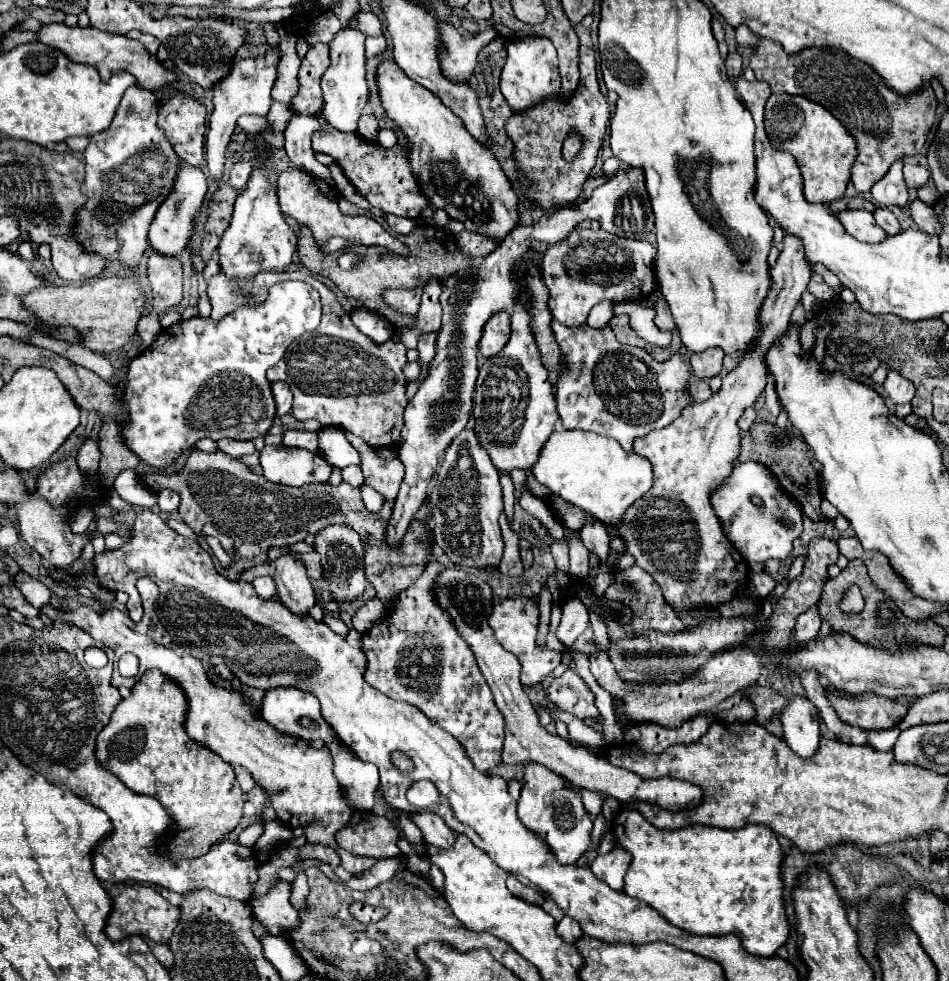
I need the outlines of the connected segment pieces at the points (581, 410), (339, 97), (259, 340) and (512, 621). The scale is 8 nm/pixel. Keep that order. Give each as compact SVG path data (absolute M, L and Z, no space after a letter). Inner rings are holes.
M552 320L552 332L560 346L562 358L562 374L556 382L556 400L558 414L566 430L590 430L608 438L614 438L622 444L624 450L632 450L632 442L638 436L648 434L650 430L666 428L672 420L676 420L684 408L684 386L690 380L690 368L682 360L680 354L664 362L656 362L644 348L620 344L610 326L596 330L588 326L580 326L576 330L566 328L564 324Z
M344 28L330 42L330 68L322 76L322 92L324 92L324 108L322 114L330 126L340 132L356 132L358 118L368 100L366 86L366 68L364 68L364 34L352 28Z
M294 280L272 286L266 302L240 306L220 322L196 316L162 330L156 342L130 360L128 366L128 382L122 396L130 414L130 424L120 430L128 448L146 464L166 468L202 438L256 440L258 436L264 436L276 420L276 402L272 398L270 382L266 380L266 370L284 356L294 338L316 330L320 314L318 292L310 284Z
M506 598L502 602L498 602L490 614L488 624L492 626L498 642L512 652L514 656L520 658L522 664L522 674L520 680L524 686L532 686L542 682L548 674L552 674L552 670L560 664L562 654L556 650L548 650L548 648L540 648L536 638L538 638L538 604L532 598Z

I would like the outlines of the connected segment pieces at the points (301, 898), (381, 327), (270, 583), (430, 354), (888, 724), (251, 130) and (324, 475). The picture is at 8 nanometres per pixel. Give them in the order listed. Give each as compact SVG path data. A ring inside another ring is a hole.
M296 864L294 870L298 872L298 876L296 876L295 881L293 882L290 901L295 909L303 910L307 908L306 897L309 893L307 876L302 874L303 872L300 869L300 864Z
M360 308L360 310L352 310L352 312L350 312L350 318L352 318L354 326L356 326L362 334L370 336L376 344L382 344L382 342L386 342L386 340L390 340L390 338L394 336L392 324L386 322L380 314L374 314L374 312L370 312L370 310L362 310L362 308Z
M258 576L258 578L254 578L252 584L256 586L256 592L258 592L262 598L274 598L274 594L276 594L276 584L274 584L274 580L272 580L270 576Z
M420 334L420 342L417 344L417 351L419 352L420 366L428 364L436 354L436 334Z
M826 690L830 704L836 714L840 714L842 722L850 726L858 726L862 730L888 730L900 724L900 720L908 712L908 704L896 702L892 698L882 698L878 694L854 694L854 698L846 698Z
M242 116L238 120L238 126L248 134L248 136L258 136L264 128L268 128L268 120L258 118L258 116Z
M284 444L264 446L260 454L260 464L264 468L266 480L288 486L328 482L332 474L332 464L324 462L318 452L310 452L304 448L288 448Z

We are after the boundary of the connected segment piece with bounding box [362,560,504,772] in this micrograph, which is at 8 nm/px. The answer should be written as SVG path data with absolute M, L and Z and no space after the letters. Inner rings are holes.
M434 560L428 562L414 586L396 598L390 616L364 634L362 648L368 658L364 678L388 698L420 708L430 720L438 722L462 742L466 754L480 772L488 772L502 762L504 716L494 704L494 696L476 666L472 650L454 630L450 616L436 604L432 586L442 570L442 564ZM412 666L418 668L418 672L406 670Z

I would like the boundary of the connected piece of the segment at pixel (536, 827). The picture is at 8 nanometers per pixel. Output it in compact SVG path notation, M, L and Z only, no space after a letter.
M532 762L524 768L524 784L518 800L518 816L526 828L536 832L562 864L574 864L590 846L592 818L582 804L582 796L566 778Z

